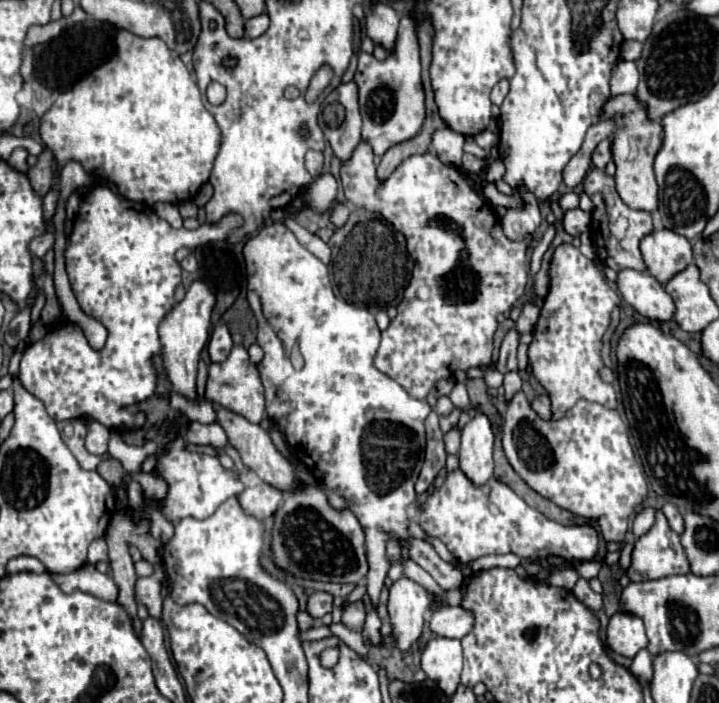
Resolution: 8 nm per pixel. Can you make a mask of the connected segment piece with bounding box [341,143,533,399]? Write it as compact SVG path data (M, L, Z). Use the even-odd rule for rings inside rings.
M359 143L351 159L341 165L341 183L349 203L381 213L397 231L405 235L407 253L415 259L411 281L397 305L397 315L381 333L375 367L403 385L403 389L407 389L407 393L415 399L425 399L431 387L441 379L449 379L453 371L491 365L497 315L511 311L513 303L525 293L527 249L533 237L525 235L521 241L507 239L493 205L485 201L483 193L463 177L459 167L441 163L431 151L407 157L407 161L381 181L373 163L373 149L367 143ZM421 287L427 287L427 297L419 297Z

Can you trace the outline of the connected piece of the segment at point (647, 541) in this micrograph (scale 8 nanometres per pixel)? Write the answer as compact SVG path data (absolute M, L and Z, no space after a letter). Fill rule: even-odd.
M657 511L651 531L635 541L627 577L631 581L645 581L683 573L689 573L689 561L679 543L679 535L667 525L665 515Z

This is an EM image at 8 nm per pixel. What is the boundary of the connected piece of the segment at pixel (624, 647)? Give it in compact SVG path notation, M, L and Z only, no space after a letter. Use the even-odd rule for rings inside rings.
M625 611L615 613L609 619L607 645L623 657L635 657L637 651L647 647L647 635L645 635L643 621Z

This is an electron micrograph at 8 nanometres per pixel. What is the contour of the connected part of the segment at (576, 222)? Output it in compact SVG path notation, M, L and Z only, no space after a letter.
M571 209L571 211L565 211L565 217L563 217L563 229L569 233L569 235L581 235L585 231L589 231L589 225L591 225L591 215L581 211L581 209Z

